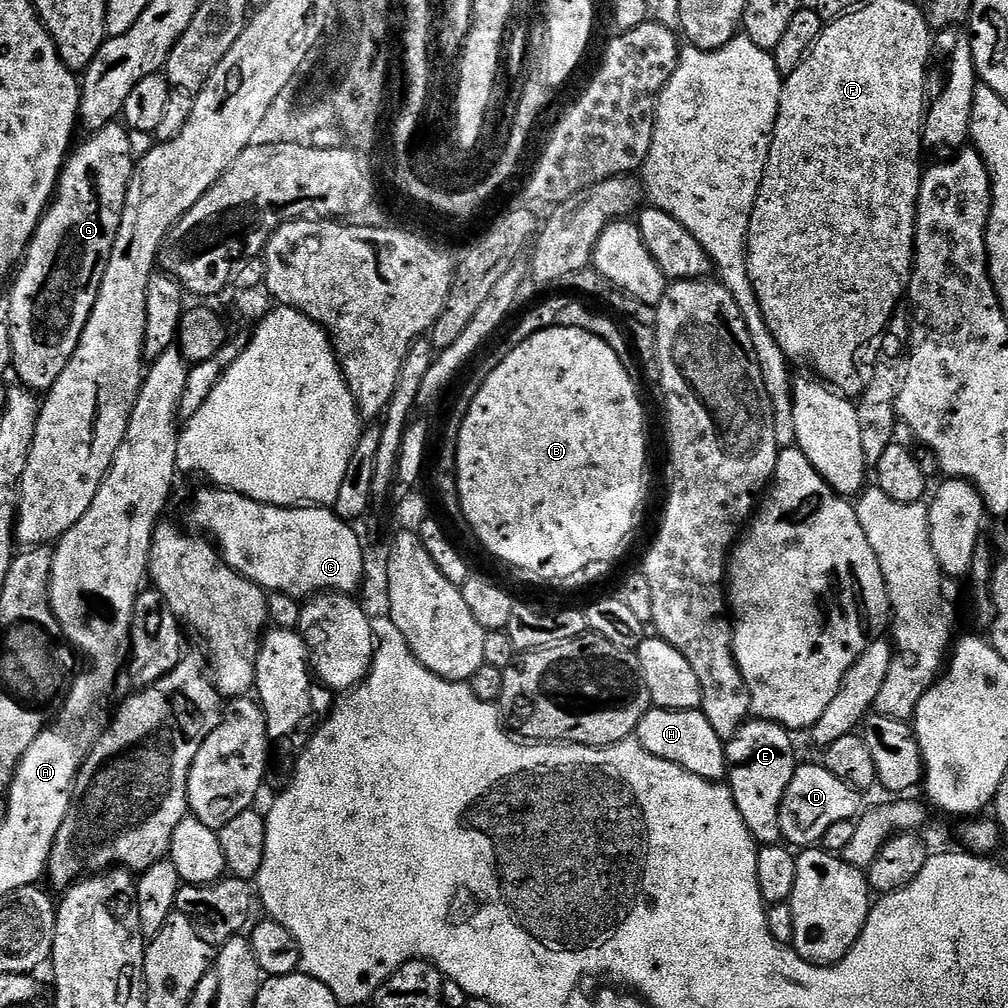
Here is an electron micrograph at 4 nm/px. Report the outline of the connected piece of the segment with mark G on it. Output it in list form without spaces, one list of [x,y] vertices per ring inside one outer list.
[[[113,122],[104,128],[95,129],[89,135],[92,136],[89,140],[84,140],[81,144],[79,141],[71,149],[55,193],[15,273],[16,285],[8,296],[6,317],[12,347],[12,372],[20,379],[17,381],[23,387],[30,388],[37,394],[47,393],[54,382],[58,382],[62,370],[66,370],[70,358],[74,358],[78,342],[82,338],[82,330],[86,330],[90,310],[94,310],[94,302],[100,293],[134,171],[134,157],[128,134],[129,129],[123,123]]]

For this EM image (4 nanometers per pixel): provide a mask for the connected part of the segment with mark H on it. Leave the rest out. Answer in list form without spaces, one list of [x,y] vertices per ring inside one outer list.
[[[649,707],[642,722],[636,727],[635,739],[654,758],[662,758],[666,762],[674,762],[682,766],[690,774],[698,774],[698,778],[706,778],[713,782],[725,779],[728,767],[728,754],[725,741],[718,738],[718,730],[710,726],[710,718],[702,710],[670,710],[669,708]]]

